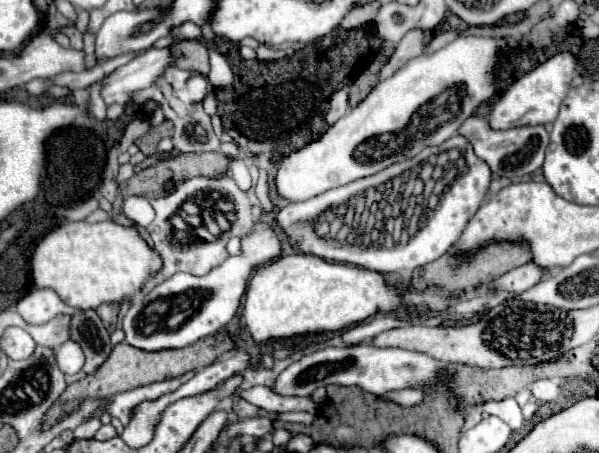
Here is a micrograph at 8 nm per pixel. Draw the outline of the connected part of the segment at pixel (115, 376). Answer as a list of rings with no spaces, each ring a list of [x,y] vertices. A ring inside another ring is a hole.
[[[217,331],[215,335],[205,337],[197,343],[181,347],[181,349],[163,349],[163,351],[153,351],[153,353],[137,349],[127,343],[119,343],[113,347],[109,359],[105,361],[105,365],[101,365],[101,369],[97,369],[97,373],[87,375],[85,379],[67,387],[63,397],[45,415],[45,427],[51,427],[53,423],[57,423],[61,417],[65,417],[69,411],[73,411],[85,397],[95,397],[95,399],[113,397],[115,393],[121,393],[121,391],[129,391],[129,389],[135,389],[135,387],[141,387],[141,385],[147,385],[153,381],[163,381],[165,373],[167,373],[167,379],[181,377],[187,371],[197,371],[201,367],[211,365],[215,359],[219,359],[223,353],[227,353],[231,349],[235,349],[235,341],[229,337],[227,331]]]

